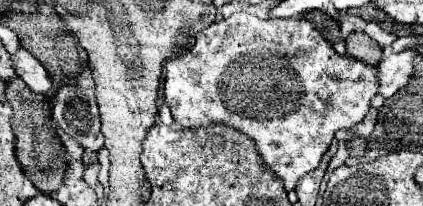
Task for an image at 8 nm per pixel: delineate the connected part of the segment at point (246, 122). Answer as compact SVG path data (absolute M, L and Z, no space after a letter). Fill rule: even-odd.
M227 18L201 30L191 50L165 64L163 92L171 116L179 126L199 128L227 124L243 132L255 142L263 162L285 182L285 190L293 190L303 174L319 166L335 132L341 128L353 128L365 118L375 90L375 66L363 66L353 58L339 56L323 34L307 20L257 24L257 20ZM263 52L277 58L263 60Z

